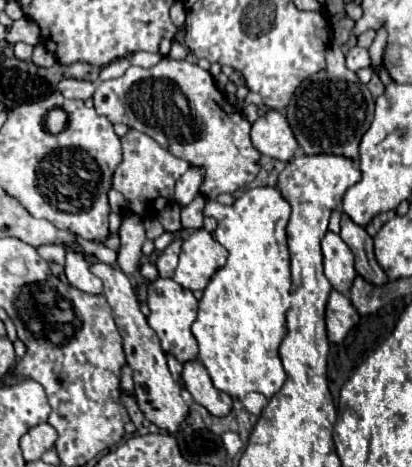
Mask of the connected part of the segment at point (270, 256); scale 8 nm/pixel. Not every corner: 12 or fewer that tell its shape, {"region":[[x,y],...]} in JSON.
{"region":[[246,190],[203,214],[226,250],[192,334],[212,384],[284,384],[290,206]]}

